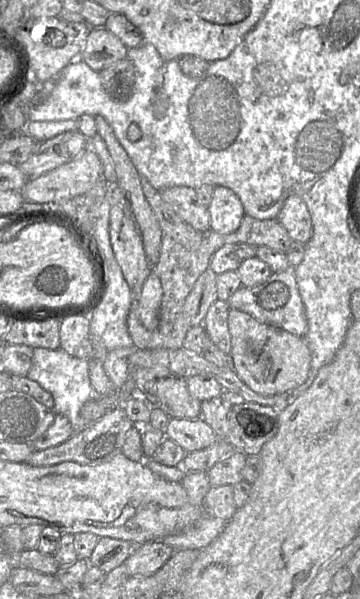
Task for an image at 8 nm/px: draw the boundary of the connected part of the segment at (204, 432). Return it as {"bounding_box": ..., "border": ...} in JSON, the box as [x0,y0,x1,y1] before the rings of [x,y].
{"bounding_box":[165,417,218,453],"border":[[[200,417],[170,419],[165,436],[180,445],[187,453],[202,450],[218,441],[214,430]]]}

